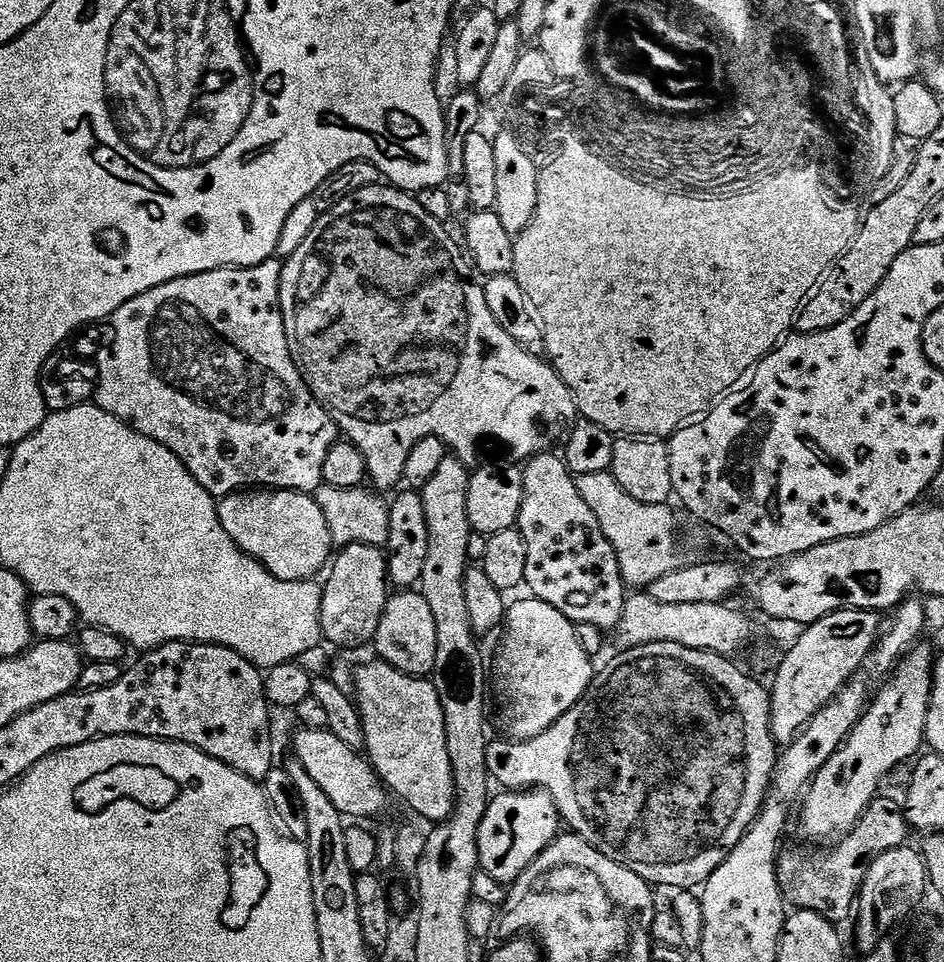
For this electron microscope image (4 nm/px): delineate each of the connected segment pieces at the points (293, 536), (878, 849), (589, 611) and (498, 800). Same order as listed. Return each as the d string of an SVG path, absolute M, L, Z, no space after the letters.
M241 490L223 497L216 509L226 534L234 538L234 542L244 553L255 558L266 570L270 570L274 578L286 582L310 580L319 577L319 572L324 572L326 565L333 559L334 545L330 538L330 526L326 526L326 514L322 514L322 506L318 506L315 495L283 490Z
M877 798L862 814L860 821L831 846L804 846L808 848L781 851L776 862L780 894L793 909L817 912L831 924L843 925L843 920L853 915L860 887L874 858L905 844L908 835L908 819L904 817L901 805L897 801L895 804L892 800Z
M552 450L536 453L525 464L518 527L526 538L526 588L575 625L598 626L606 634L611 628L619 629L626 585L620 576L618 554L602 534L594 510L578 494L572 471Z
M504 790L493 795L488 801L486 818L478 830L478 854L480 855L479 871L498 878L505 886L516 883L516 879L551 846L553 840L561 835L562 821L560 811L556 808L554 798L543 790Z

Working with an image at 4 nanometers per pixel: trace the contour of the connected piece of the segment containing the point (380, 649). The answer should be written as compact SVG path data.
M400 590L389 595L388 605L374 639L375 655L390 666L411 676L427 677L438 655L438 629L434 627L434 613L419 590Z

